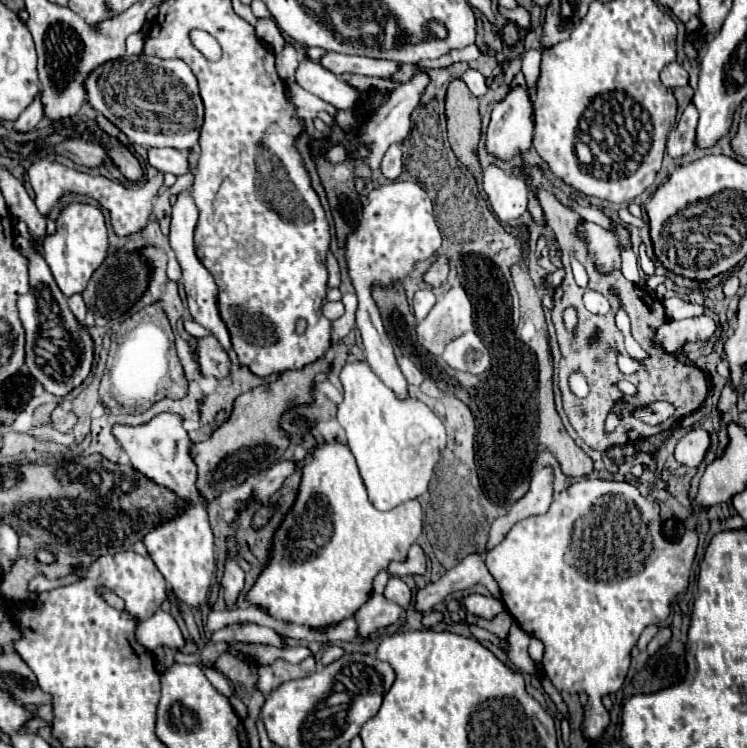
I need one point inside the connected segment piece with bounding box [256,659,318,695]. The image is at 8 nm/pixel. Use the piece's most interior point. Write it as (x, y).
(269, 676)

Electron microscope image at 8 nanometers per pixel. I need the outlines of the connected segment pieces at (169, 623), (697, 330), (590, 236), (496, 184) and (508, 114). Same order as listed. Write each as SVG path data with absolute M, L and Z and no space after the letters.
M162 609L156 611L152 617L148 617L146 621L138 623L136 639L150 653L162 645L176 649L176 647L182 647L186 643L180 629L178 629L178 623L174 621L174 617Z
M702 315L702 317L692 317L692 319L682 319L682 321L668 321L658 327L656 331L656 341L668 351L678 351L682 345L688 341L702 341L710 339L716 333L716 323L712 317Z
M612 219L612 229L606 229L602 225L582 221L576 227L576 233L588 247L588 255L594 261L594 267L598 273L608 275L614 269L620 269L620 253L622 249L632 249L630 231L624 223Z
M492 163L484 169L484 193L502 225L514 225L526 213L526 185L518 177L510 177L500 165Z
M512 87L508 97L494 107L486 133L486 147L496 159L512 163L514 155L530 147L534 135L530 115L532 103L526 87Z

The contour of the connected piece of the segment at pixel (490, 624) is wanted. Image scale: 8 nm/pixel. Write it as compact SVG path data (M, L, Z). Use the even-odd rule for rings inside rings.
M498 613L494 619L478 619L476 625L486 629L486 631L490 631L490 633L494 633L500 639L506 639L508 637L508 629L512 625L512 619L506 613Z

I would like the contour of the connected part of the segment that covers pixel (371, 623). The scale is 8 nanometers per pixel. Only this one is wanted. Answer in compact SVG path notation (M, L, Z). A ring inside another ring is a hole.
M370 595L370 599L354 613L354 619L358 623L358 635L364 639L370 639L376 631L394 625L402 617L402 607L396 603L386 601L382 595Z

